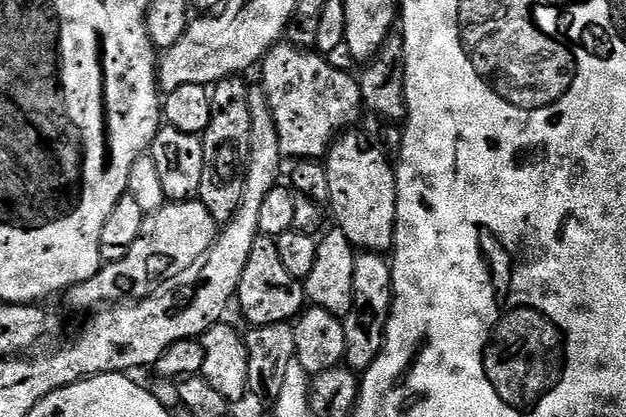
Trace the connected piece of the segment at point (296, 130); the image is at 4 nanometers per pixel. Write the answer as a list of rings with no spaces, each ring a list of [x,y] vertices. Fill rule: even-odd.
[[[279,42],[262,57],[262,81],[260,87],[268,98],[272,118],[276,122],[276,134],[280,134],[280,150],[291,161],[322,160],[331,144],[343,130],[350,130],[361,121],[364,105],[360,86],[350,72],[336,70],[326,61],[325,55],[314,50],[299,50],[289,42]]]

